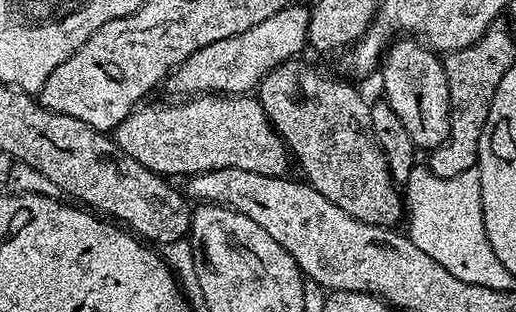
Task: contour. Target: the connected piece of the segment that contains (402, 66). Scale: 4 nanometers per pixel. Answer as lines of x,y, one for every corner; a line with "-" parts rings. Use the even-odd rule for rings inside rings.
396,39
389,44
382,61
383,100
402,119
417,150
437,149
450,135
450,91
443,60
419,39
-
404,40
404,41
400,41

